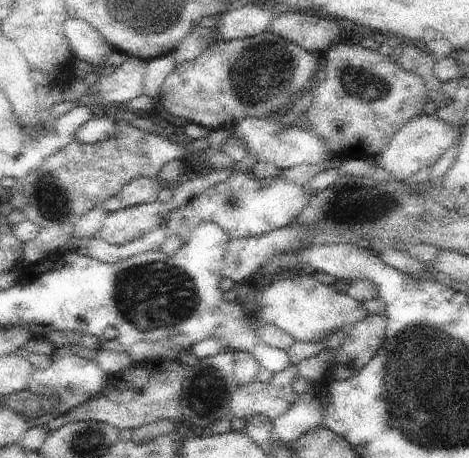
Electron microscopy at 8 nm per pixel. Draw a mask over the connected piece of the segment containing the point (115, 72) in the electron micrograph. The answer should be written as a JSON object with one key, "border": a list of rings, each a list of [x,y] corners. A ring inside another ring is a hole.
{"border":[[[130,56],[128,62],[119,68],[103,68],[98,73],[98,93],[102,93],[102,97],[110,97],[110,101],[118,101],[122,107],[122,101],[128,102],[144,94],[147,66],[145,60]]]}

